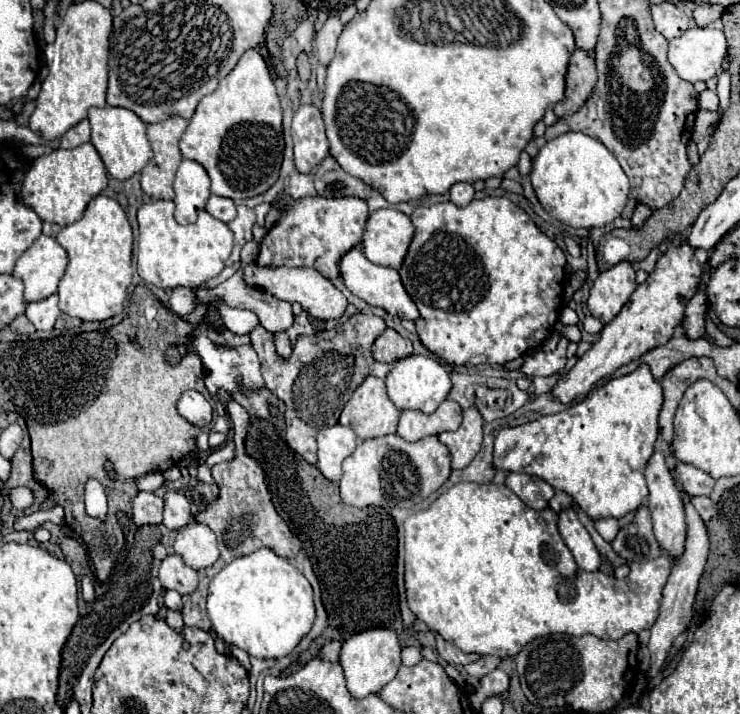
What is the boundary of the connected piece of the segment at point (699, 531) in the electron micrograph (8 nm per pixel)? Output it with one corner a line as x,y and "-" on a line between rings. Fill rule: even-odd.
683,491
683,503
685,503
685,519
687,519
687,543
683,549
683,555
675,559
673,571
669,575
669,581
663,589
663,601
659,607
659,617
655,621
655,625
651,627
651,639
649,639
649,651
651,651
651,671
649,677
657,675
657,671
661,669
663,661
667,659
667,653
671,649
673,639
683,633
693,617
693,603
697,597
697,585
699,579
703,575
703,567
707,563
707,555
709,555
709,535
707,535
707,527
703,523
703,519
699,517
699,513
695,511
695,507
691,505
691,497

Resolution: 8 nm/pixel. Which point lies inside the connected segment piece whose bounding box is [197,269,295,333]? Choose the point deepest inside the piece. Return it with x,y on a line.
274,315

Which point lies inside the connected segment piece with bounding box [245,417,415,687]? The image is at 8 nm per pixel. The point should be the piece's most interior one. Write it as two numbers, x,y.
358,554

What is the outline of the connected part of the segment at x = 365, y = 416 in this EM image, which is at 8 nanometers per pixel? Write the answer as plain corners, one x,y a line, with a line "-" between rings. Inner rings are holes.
369,375
341,411
339,423
351,427
361,439
383,437
397,431
401,411
389,401
385,381

